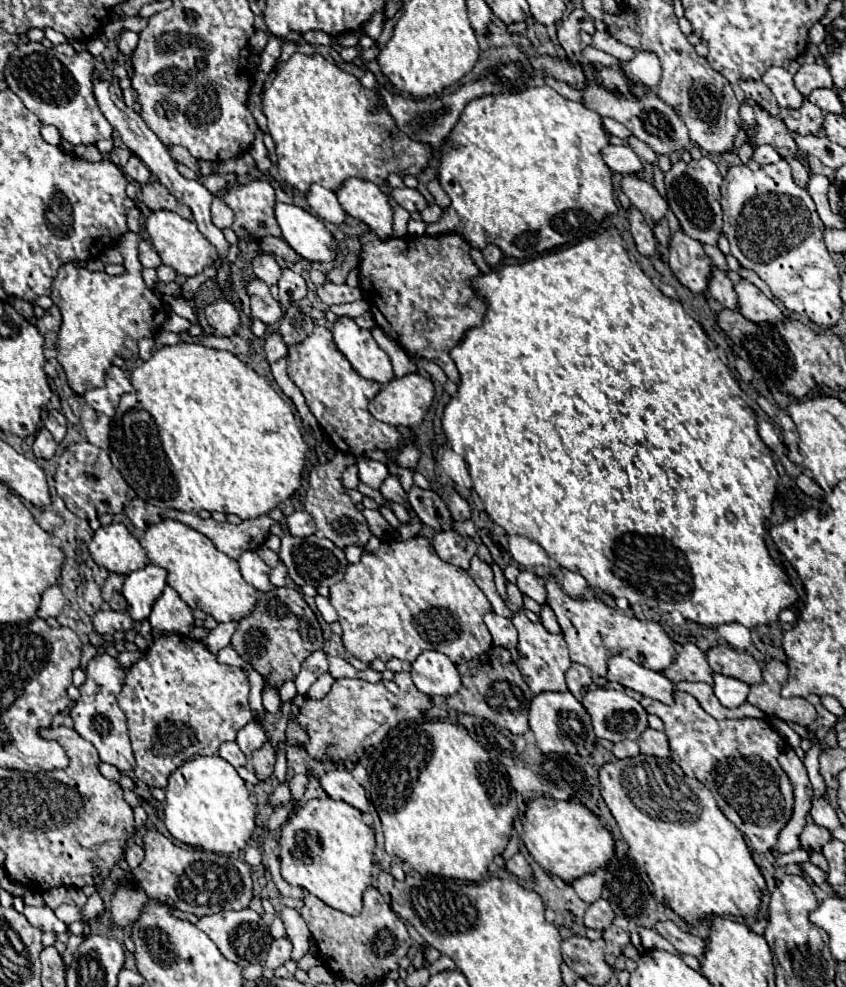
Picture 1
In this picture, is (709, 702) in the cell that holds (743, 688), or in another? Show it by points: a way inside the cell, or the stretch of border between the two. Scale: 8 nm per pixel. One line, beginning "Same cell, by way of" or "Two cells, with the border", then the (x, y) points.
Two cells, with the border (712, 685), (715, 697), (719, 699), (722, 706), (728, 708), (735, 708), (740, 707), (743, 703), (746, 702)

